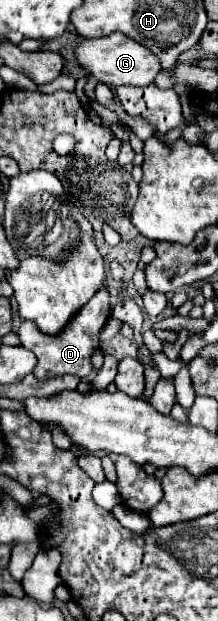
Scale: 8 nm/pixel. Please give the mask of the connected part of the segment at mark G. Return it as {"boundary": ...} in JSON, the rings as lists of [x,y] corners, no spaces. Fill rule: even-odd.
{"boundary":[[[110,33],[102,39],[86,39],[76,47],[76,57],[80,65],[94,75],[98,81],[118,87],[118,85],[132,85],[132,87],[146,87],[154,81],[154,77],[162,71],[162,65],[150,49],[144,45],[138,45],[130,37],[122,33]]]}

